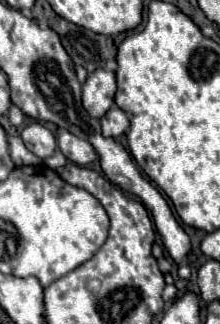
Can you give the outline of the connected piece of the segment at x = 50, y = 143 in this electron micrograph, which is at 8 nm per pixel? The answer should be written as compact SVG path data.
M37 121L23 127L21 139L27 145L27 149L33 151L35 155L39 155L41 159L47 159L49 155L53 155L55 147L57 147L53 133L45 125L41 125Z

